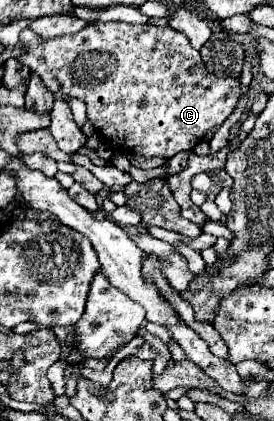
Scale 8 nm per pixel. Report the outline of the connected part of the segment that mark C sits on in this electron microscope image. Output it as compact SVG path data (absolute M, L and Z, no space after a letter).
M97 21L75 35L63 35L49 41L37 41L37 35L31 29L23 29L21 41L27 45L21 63L29 65L33 73L39 73L51 93L81 99L87 105L87 119L95 125L103 143L113 151L137 153L147 159L171 159L181 151L191 151L211 127L221 125L231 115L239 99L239 79L221 79L207 73L199 51L189 45L183 33L171 27Z

